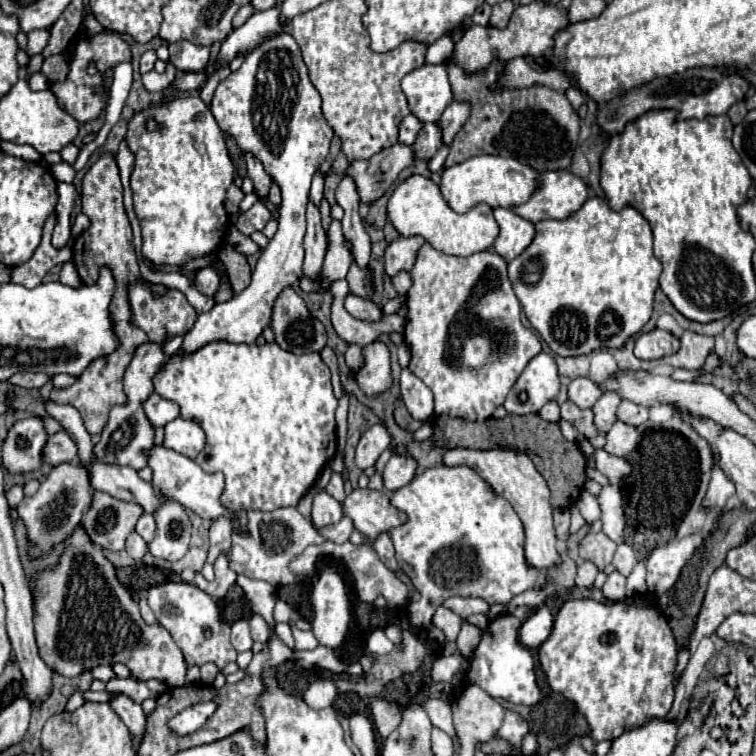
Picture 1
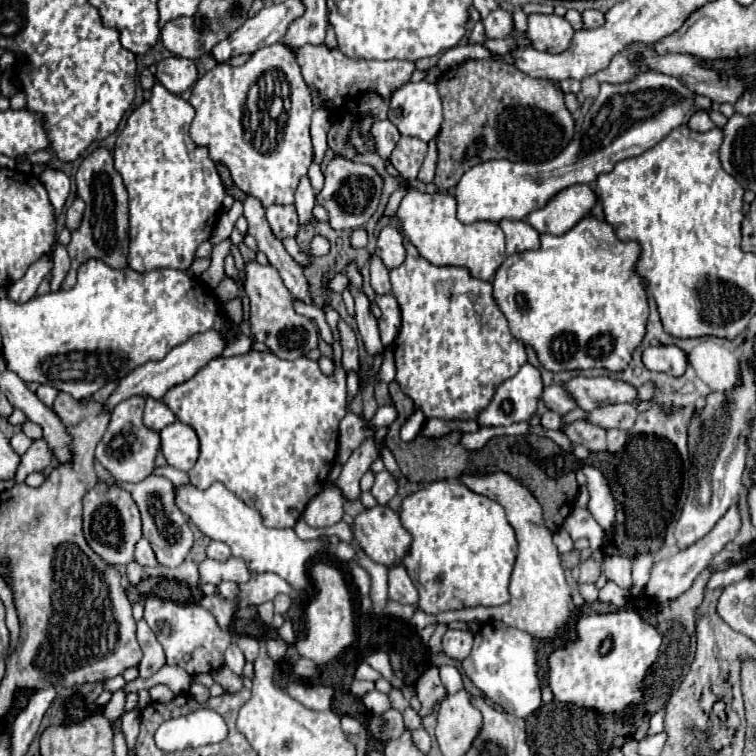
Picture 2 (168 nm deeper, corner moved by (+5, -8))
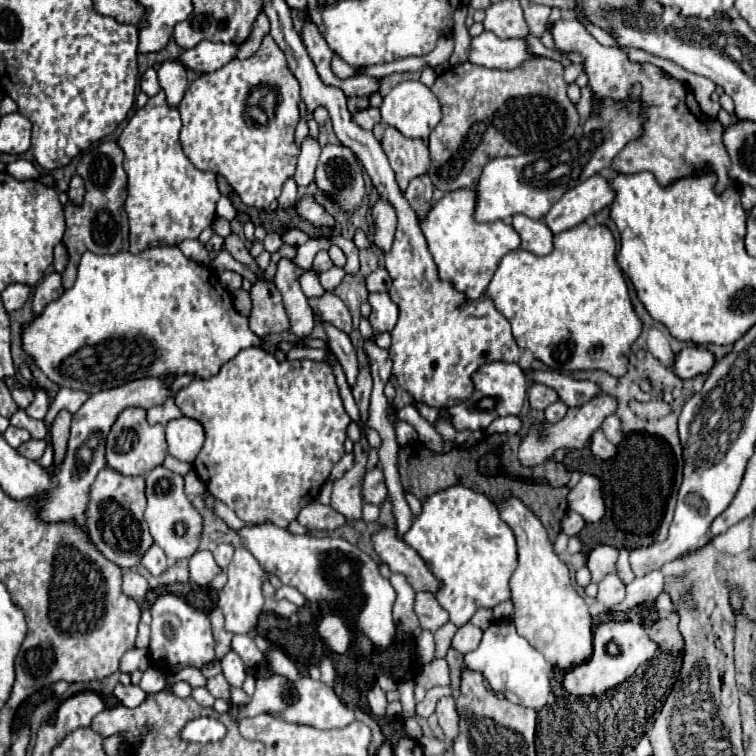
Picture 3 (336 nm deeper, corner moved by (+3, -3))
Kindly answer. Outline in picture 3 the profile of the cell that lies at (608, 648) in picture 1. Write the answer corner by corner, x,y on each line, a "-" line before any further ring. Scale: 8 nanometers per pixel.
633,621
601,623
593,633
593,655
585,663
565,673
563,687
567,693
577,695
577,697
599,695
611,687
617,687
625,679
629,679
641,663
645,663
647,659
655,655
655,651
657,647
655,643
651,643
643,625
633,623

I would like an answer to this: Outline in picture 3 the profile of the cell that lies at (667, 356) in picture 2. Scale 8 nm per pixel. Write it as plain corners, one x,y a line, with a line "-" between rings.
687,347
675,355
673,371
681,379
693,379
701,373
707,373
715,365
715,355
705,347

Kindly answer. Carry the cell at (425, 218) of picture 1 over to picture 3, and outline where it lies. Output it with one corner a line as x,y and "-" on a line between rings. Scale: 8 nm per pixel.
457,189
437,201
431,207
427,219
421,223
421,231
439,269
439,279
451,283
453,289
463,293
467,301
477,301
485,293
499,259
511,251
517,251
521,245
519,233
509,223
477,223
475,205
475,189

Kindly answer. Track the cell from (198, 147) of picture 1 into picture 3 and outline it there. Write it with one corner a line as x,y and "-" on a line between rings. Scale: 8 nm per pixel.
161,91
149,97
143,109
135,111
117,139
119,147
125,151
125,171
129,177
125,211
131,227
131,253
155,245
177,245
183,239
197,239
215,217
215,203
221,197
217,179
209,171
199,171
183,155
179,127
179,111
167,107

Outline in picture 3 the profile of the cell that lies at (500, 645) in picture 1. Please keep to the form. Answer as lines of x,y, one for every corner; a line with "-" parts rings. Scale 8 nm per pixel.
493,621
481,639
481,645
465,655
465,665
473,671
483,673
483,677
489,681
493,691
503,693
509,691
519,699
521,705
531,707
535,711
541,711
547,705
547,699
551,695
551,681
549,675
553,667
545,661
545,657
535,651
527,639
523,639
511,621

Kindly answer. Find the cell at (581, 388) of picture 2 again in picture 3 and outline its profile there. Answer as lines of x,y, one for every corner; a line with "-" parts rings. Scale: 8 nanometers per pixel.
525,369
525,373
531,377
533,383
541,383
541,385
551,387
567,407
577,407
579,403
587,403
587,399
593,399
595,395
601,393
599,387
595,387
595,383
575,381
569,375
563,375
557,371

